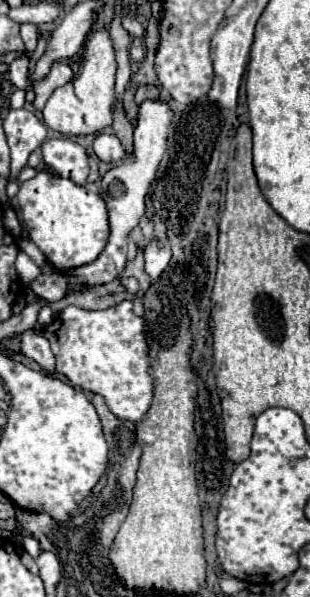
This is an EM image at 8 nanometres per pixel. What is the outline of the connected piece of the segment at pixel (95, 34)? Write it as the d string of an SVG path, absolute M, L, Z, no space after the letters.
M105 27L91 31L85 41L83 61L81 61L79 71L75 73L73 81L55 89L55 93L51 95L51 99L45 105L43 119L45 119L47 127L51 127L63 135L89 135L89 133L97 133L99 129L111 125L111 117L113 117L111 103L115 99L115 95L113 95L115 71L117 71L117 61L115 61L115 49L113 49L109 31Z

